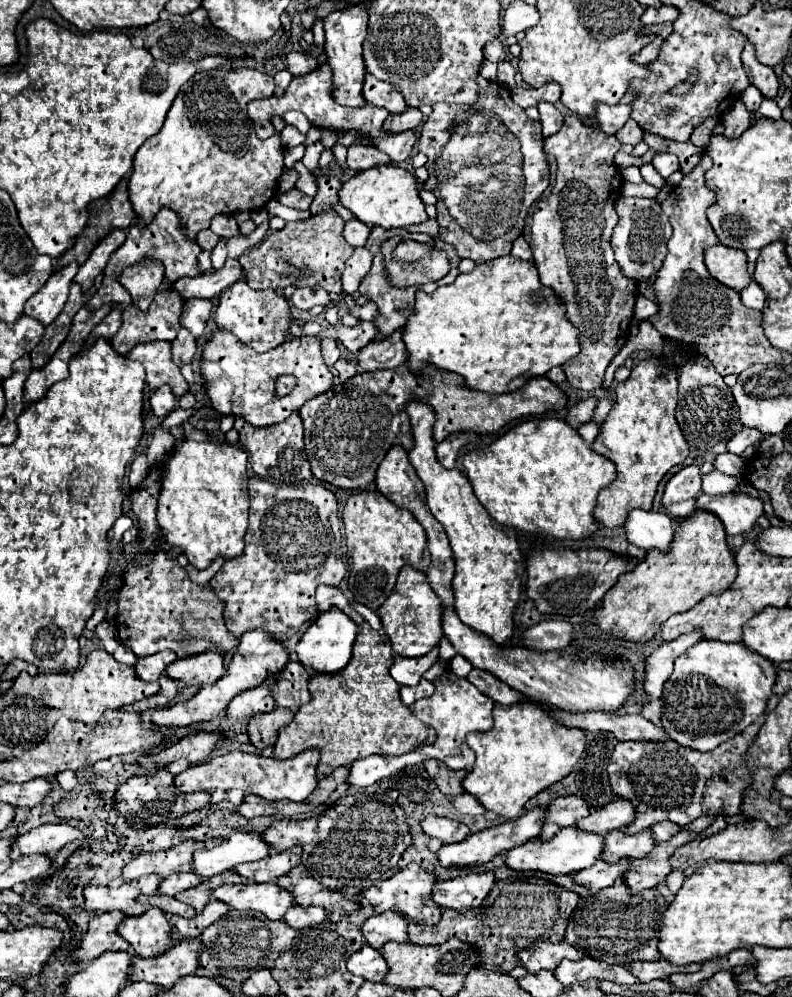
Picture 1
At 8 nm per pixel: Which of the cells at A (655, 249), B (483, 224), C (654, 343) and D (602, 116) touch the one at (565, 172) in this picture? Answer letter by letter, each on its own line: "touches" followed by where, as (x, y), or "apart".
A: touches (611, 244)
B: touches (549, 171)
C: touches (612, 360)
D: touches (604, 131)

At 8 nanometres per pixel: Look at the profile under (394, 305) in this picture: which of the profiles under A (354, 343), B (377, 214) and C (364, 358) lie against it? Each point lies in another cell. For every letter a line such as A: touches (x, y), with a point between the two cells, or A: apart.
A: touches (375, 329)
B: touches (381, 227)
C: touches (388, 335)

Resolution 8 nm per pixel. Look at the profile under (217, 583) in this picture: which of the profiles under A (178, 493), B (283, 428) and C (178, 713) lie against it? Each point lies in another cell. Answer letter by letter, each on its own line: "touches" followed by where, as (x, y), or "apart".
A: touches (248, 523)
B: touches (282, 482)
C: touches (263, 629)

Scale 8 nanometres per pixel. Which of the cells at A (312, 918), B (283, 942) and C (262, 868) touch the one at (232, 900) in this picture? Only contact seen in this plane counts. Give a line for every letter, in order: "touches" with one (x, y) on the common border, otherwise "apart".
A: touches (287, 910)
B: touches (237, 910)
C: touches (263, 882)

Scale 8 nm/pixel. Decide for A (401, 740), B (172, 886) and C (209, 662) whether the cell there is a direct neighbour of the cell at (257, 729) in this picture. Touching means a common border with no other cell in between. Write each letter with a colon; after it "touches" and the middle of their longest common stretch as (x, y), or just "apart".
A: touches (282, 727)
B: apart
C: apart

